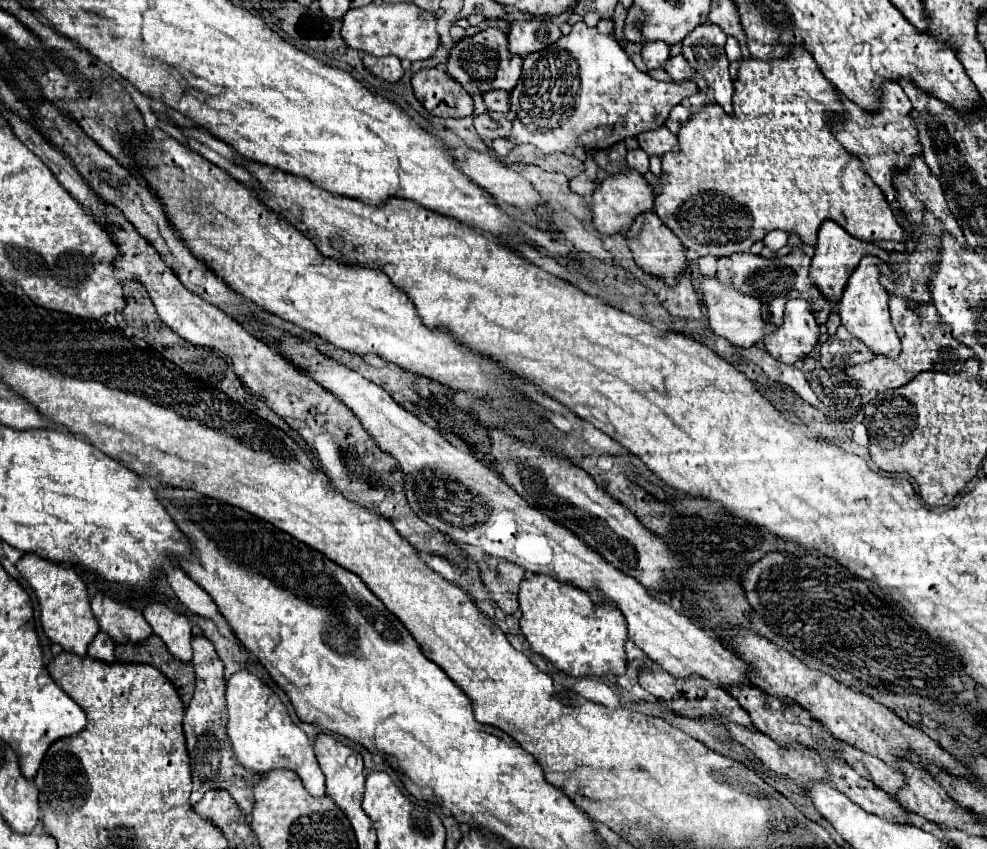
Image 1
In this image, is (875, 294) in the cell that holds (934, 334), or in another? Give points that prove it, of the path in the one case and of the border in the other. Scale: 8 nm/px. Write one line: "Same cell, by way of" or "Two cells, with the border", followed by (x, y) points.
Two cells, with the border (875, 356), (895, 359), (901, 353), (901, 341), (891, 322), (888, 303), (889, 294)

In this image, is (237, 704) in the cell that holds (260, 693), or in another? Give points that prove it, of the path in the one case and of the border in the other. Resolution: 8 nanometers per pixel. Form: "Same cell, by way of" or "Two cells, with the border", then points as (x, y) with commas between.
Same cell, by way of (248, 700)

